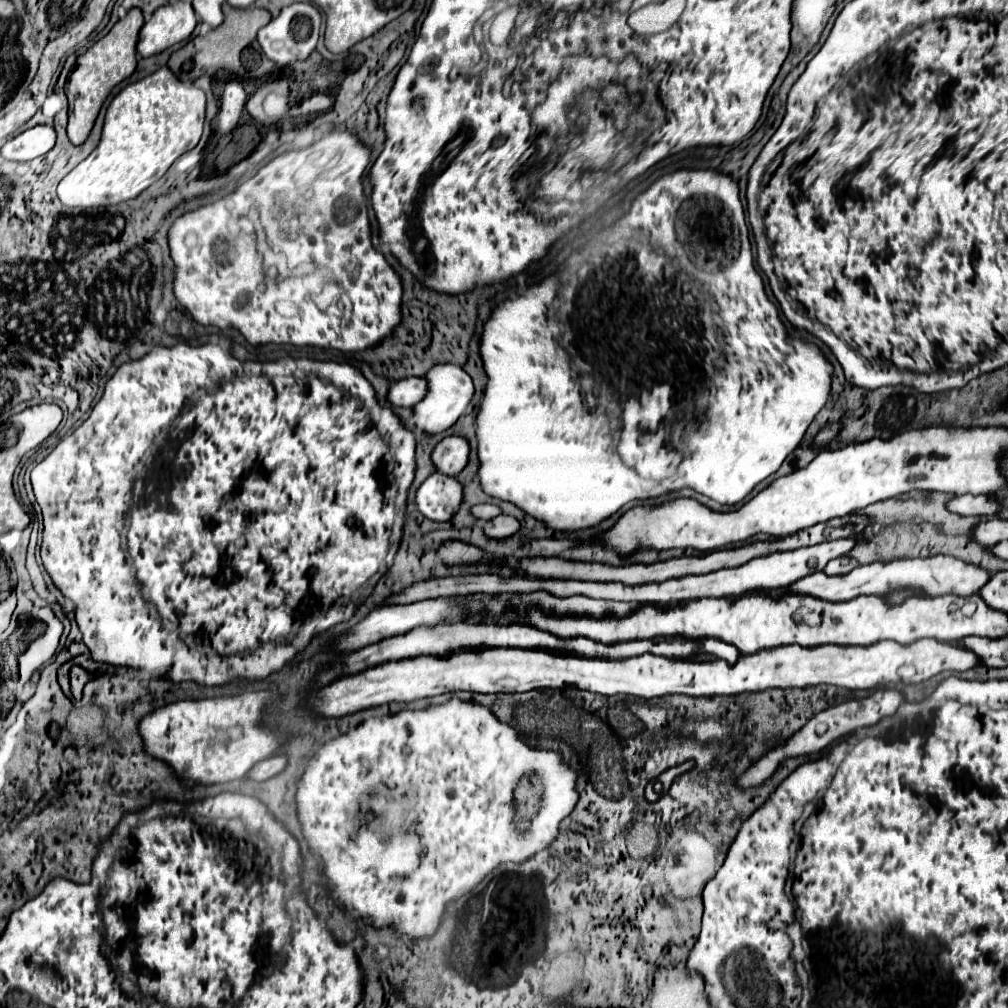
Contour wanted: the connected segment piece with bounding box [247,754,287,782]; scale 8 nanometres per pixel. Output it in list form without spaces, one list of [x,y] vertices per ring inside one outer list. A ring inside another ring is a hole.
[[[277,754],[277,756],[273,756],[273,758],[267,758],[267,760],[257,762],[257,764],[251,768],[251,772],[247,774],[247,778],[257,780],[257,782],[269,780],[269,778],[277,776],[285,766],[287,766],[287,754]]]

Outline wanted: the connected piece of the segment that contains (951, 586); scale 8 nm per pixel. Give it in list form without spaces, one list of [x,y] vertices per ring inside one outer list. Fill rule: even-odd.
[[[931,556],[931,558],[913,558],[913,560],[893,560],[893,562],[873,562],[873,564],[865,564],[865,566],[857,566],[853,572],[845,574],[845,576],[827,576],[825,572],[815,572],[811,576],[805,576],[803,580],[797,580],[795,584],[791,584],[791,588],[775,588],[775,592],[767,592],[767,590],[759,590],[771,598],[781,598],[785,594],[803,594],[803,596],[813,596],[819,600],[827,600],[827,602],[847,602],[853,600],[861,594],[875,594],[875,596],[885,596],[891,590],[897,588],[905,588],[911,586],[915,590],[919,590],[925,596],[943,596],[943,594],[955,594],[955,596],[971,596],[977,594],[979,588],[983,586],[983,582],[989,580],[989,572],[967,564],[959,558],[953,556]]]

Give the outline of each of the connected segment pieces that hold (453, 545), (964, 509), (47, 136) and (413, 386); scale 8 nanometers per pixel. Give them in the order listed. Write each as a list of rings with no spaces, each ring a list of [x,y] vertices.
[[[445,542],[443,548],[437,552],[439,558],[443,558],[447,564],[461,564],[461,562],[475,562],[483,556],[483,552],[477,546],[463,544],[463,542]]]
[[[973,494],[955,496],[947,504],[947,508],[963,516],[995,516],[1001,512],[1001,504],[991,496],[973,496]]]
[[[39,124],[9,140],[3,146],[1,154],[5,160],[29,162],[37,156],[47,154],[53,146],[55,146],[55,128],[49,124]]]
[[[405,378],[405,380],[399,380],[391,386],[387,398],[393,406],[411,408],[411,406],[419,404],[419,400],[423,400],[425,394],[427,394],[427,380],[425,378]]]

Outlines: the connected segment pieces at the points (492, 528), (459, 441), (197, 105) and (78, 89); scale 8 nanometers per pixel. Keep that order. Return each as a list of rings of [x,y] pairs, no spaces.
[[[497,516],[485,522],[485,534],[491,538],[507,538],[521,530],[521,522],[513,516]]]
[[[447,436],[433,450],[433,464],[447,476],[457,476],[469,462],[469,440],[463,436]]]
[[[167,66],[125,86],[107,108],[99,146],[59,182],[59,200],[71,208],[93,208],[137,198],[181,154],[197,146],[203,122],[205,92],[181,82]]]
[[[131,8],[127,12],[127,16],[123,20],[119,20],[107,36],[103,36],[99,42],[95,42],[85,54],[81,54],[77,58],[77,64],[73,68],[73,72],[67,78],[65,84],[65,92],[69,98],[69,126],[67,126],[67,134],[69,140],[73,144],[83,144],[95,124],[95,118],[105,102],[105,98],[109,96],[109,92],[123,82],[125,78],[129,78],[137,66],[135,60],[135,44],[137,44],[137,36],[139,30],[143,26],[143,14],[139,8]]]

